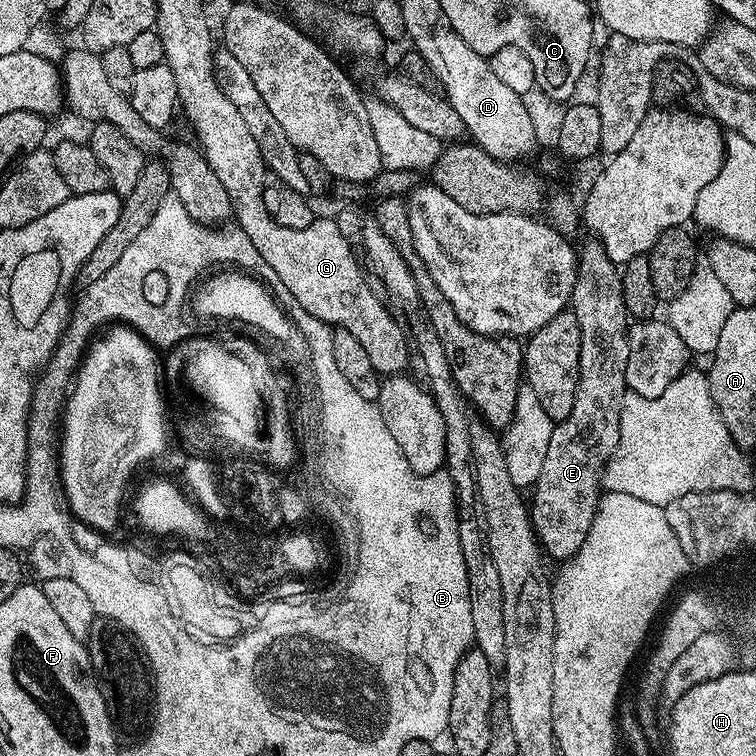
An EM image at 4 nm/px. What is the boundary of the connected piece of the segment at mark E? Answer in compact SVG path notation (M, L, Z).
M588 239L592 240L586 241L578 248L578 275L570 301L570 310L577 315L578 327L581 330L581 350L578 354L573 409L566 419L553 427L542 474L538 474L538 482L530 492L533 530L541 549L549 557L552 555L556 562L572 559L572 555L582 546L586 534L590 532L596 507L600 504L602 495L604 467L608 465L609 458L620 445L620 403L628 386L626 362L630 358L628 345L630 317L622 298L621 269L606 254L599 239Z

